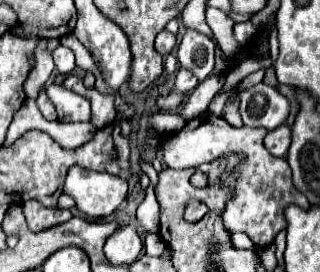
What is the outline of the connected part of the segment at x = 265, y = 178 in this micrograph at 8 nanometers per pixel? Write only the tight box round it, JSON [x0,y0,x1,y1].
[161,114,299,250]

